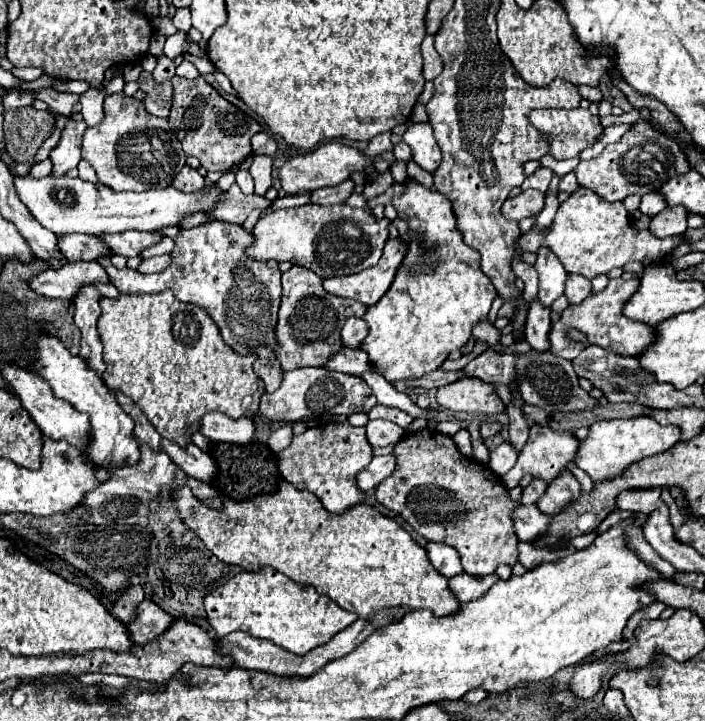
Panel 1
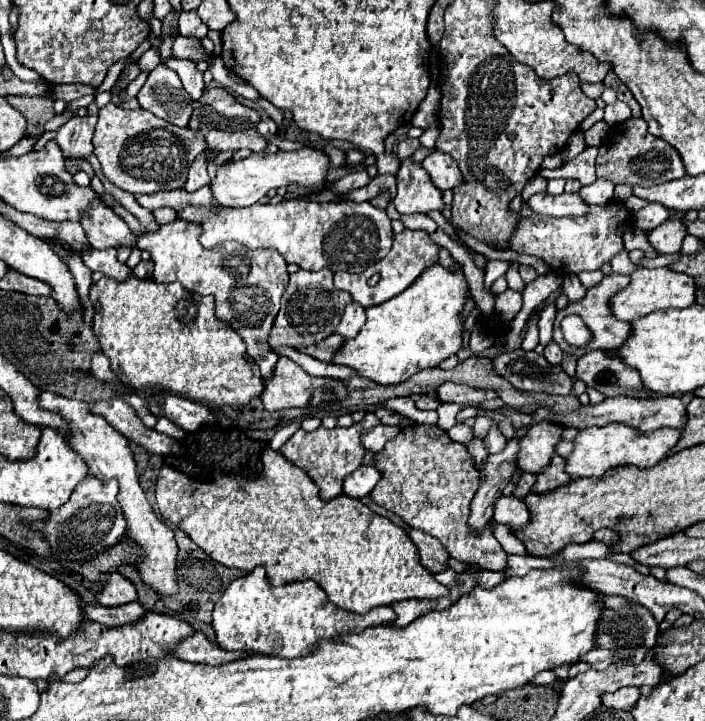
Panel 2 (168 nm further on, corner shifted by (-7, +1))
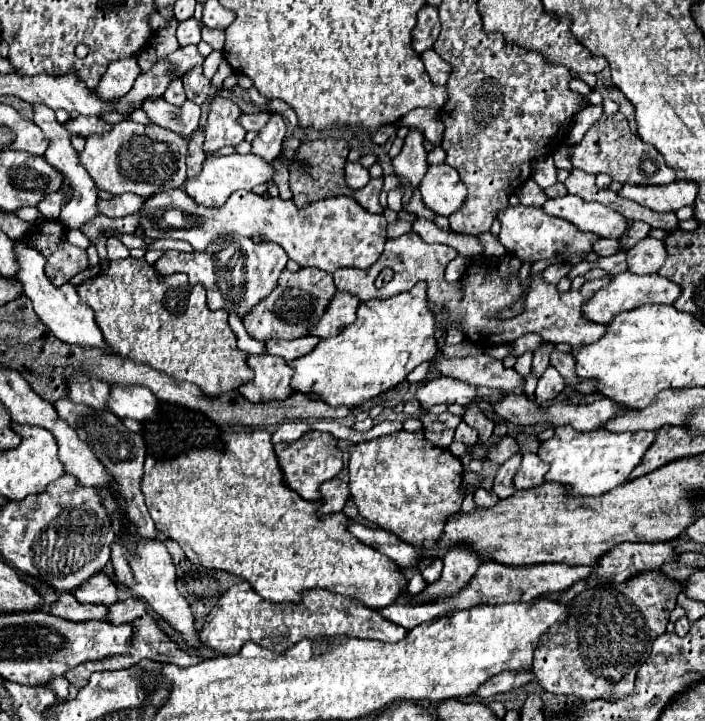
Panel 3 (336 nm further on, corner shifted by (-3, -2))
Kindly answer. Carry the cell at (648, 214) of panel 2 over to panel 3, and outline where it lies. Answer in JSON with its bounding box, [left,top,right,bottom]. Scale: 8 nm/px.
[622,221,650,249]

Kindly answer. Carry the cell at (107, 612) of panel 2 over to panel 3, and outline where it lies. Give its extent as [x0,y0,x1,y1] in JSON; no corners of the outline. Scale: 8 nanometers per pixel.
[50,593,110,621]

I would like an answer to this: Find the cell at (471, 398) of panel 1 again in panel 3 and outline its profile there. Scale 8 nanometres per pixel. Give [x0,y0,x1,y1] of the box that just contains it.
[416,377,478,409]

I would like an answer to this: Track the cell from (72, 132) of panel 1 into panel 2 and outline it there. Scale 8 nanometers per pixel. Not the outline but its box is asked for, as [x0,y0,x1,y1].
[56,116,98,158]

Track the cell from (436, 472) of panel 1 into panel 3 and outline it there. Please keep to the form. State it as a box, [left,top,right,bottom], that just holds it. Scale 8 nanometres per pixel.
[350,431,462,551]

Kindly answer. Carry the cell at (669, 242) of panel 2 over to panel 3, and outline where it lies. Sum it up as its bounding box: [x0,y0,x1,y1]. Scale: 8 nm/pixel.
[626,237,666,275]

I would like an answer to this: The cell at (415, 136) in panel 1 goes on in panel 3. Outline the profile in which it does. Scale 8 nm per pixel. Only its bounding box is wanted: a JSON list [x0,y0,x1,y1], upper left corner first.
[420,163,466,217]

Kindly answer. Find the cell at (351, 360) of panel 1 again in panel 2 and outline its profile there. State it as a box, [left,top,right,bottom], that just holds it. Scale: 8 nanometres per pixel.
[300,334,342,362]

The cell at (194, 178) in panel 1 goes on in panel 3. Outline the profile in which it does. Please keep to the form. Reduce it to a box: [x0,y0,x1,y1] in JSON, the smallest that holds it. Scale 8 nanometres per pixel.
[186,133,206,179]

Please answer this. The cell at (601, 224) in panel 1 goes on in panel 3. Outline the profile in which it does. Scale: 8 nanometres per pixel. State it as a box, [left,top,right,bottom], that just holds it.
[498,207,600,265]

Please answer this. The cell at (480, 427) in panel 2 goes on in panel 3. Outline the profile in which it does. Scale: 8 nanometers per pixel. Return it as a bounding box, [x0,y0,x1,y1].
[454,421,478,445]

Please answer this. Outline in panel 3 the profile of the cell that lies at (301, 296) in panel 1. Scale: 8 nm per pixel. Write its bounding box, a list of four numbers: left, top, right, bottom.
[242,269,336,341]

